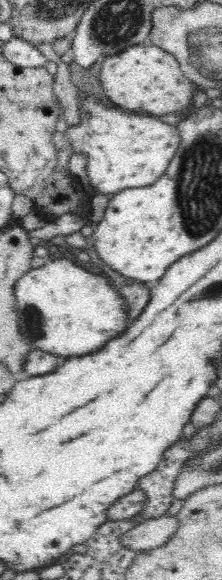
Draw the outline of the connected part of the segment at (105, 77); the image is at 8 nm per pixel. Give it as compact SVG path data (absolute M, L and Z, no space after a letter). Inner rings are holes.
M139 44L125 48L123 54L105 58L98 79L105 95L117 106L131 112L149 112L155 116L185 110L193 100L193 88L197 87L183 76L173 54L155 45Z

